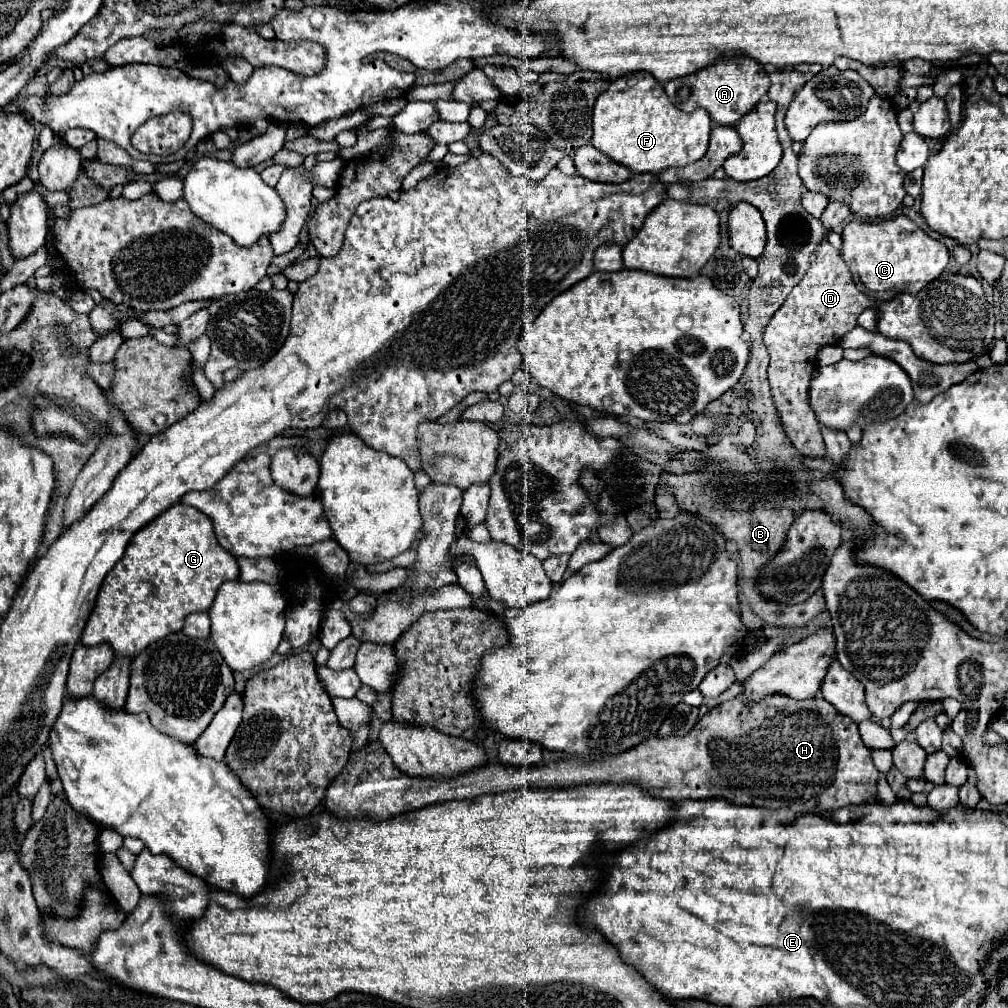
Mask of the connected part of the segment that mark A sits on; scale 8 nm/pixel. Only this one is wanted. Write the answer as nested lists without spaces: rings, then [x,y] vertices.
[[[725,55],[725,59],[717,59],[713,65],[697,73],[689,73],[683,79],[671,79],[665,83],[665,93],[677,109],[689,113],[699,105],[707,109],[711,119],[719,125],[735,125],[751,107],[761,101],[767,91],[769,75],[755,59],[749,59],[747,55]]]

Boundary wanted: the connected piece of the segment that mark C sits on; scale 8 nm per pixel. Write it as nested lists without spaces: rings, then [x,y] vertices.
[[[905,215],[879,223],[847,223],[841,237],[841,255],[853,279],[861,281],[877,301],[889,301],[899,293],[919,293],[929,281],[937,279],[949,263],[949,249]]]

